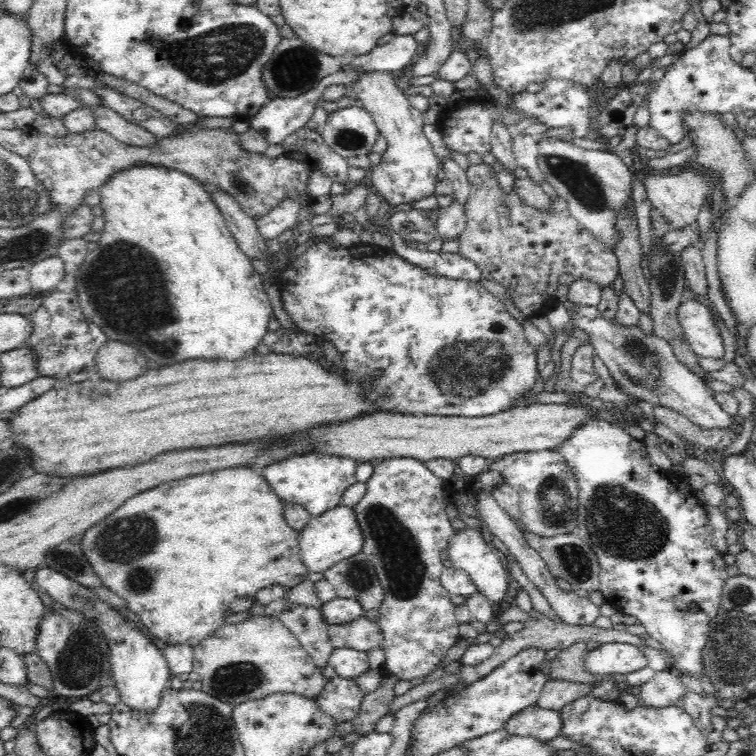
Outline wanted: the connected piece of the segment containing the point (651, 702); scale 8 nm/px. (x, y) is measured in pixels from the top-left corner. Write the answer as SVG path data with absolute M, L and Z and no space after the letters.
M658 671L655 675L646 683L639 686L640 698L642 706L646 708L666 708L670 705L676 704L678 700L683 699L688 693L688 688L684 686L680 676L674 676L674 673L670 671Z

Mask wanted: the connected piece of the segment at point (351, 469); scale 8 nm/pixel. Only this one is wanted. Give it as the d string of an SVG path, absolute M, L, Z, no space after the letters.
M308 454L308 456L292 456L284 462L270 464L270 468L264 470L264 478L276 492L280 500L288 504L298 503L304 505L310 516L320 516L340 504L342 494L346 488L350 488L356 482L356 467L359 462L342 456L320 456L320 454Z

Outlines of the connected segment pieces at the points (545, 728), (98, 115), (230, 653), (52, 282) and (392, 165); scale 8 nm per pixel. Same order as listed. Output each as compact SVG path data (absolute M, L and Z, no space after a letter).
M530 705L517 712L503 726L511 735L532 736L538 740L552 740L560 734L562 717L559 710Z
M90 106L95 116L95 128L121 140L130 146L154 146L157 136L149 130L126 120L118 112L104 106Z
M249 616L246 619L235 623L224 623L214 634L210 634L208 638L204 638L202 642L198 642L193 647L194 653L194 666L193 670L198 673L200 684L202 684L200 690L207 692L216 698L235 706L245 700L258 700L264 698L270 694L276 694L276 692L287 692L288 694L299 694L300 696L306 696L307 698L316 698L320 692L322 692L323 686L326 684L327 679L322 675L322 669L316 666L313 658L306 652L306 649L300 644L300 641L293 635L291 630L288 630L284 623L280 620L279 616Z
M59 256L48 257L34 263L29 271L31 295L45 295L54 291L65 274L67 274L65 264Z
M370 72L350 85L356 92L358 106L372 115L379 131L387 139L381 162L367 170L366 179L371 190L377 192L390 206L397 208L410 207L412 203L432 196L439 162L432 143L423 133L423 114L410 105L409 96L398 89L390 72Z

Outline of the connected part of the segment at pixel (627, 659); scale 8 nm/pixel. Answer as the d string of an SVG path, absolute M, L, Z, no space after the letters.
M608 643L589 651L584 667L592 674L610 674L617 677L648 667L648 660L637 646Z

